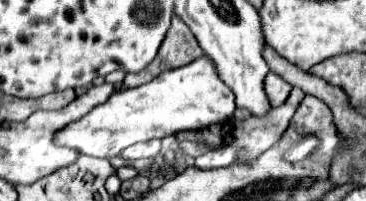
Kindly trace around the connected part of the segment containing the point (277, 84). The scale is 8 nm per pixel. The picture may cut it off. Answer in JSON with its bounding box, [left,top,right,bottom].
[265,72,291,106]

